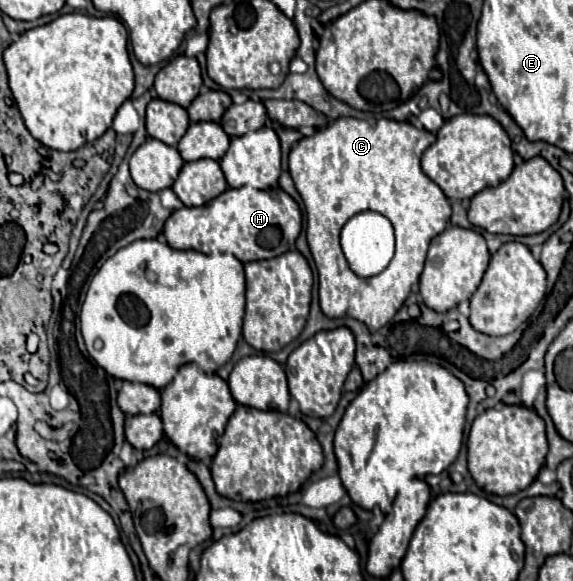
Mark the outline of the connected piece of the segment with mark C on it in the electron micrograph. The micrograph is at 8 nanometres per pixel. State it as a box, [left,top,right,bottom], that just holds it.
[289,117,451,331]

